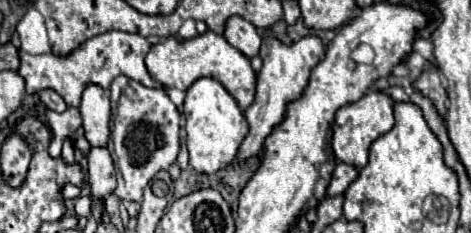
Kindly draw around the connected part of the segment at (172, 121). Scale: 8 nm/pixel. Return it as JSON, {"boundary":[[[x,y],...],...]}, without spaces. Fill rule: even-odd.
{"boundary":[[[130,80],[128,86],[122,90],[118,100],[118,112],[114,116],[114,128],[112,128],[114,164],[118,170],[116,174],[118,186],[114,194],[120,200],[142,202],[144,188],[150,184],[150,180],[160,170],[168,170],[168,166],[176,162],[176,156],[180,152],[178,122],[180,122],[180,112],[170,102],[164,90],[146,88],[134,80]],[[142,130],[144,130],[144,138],[142,138]]]}

